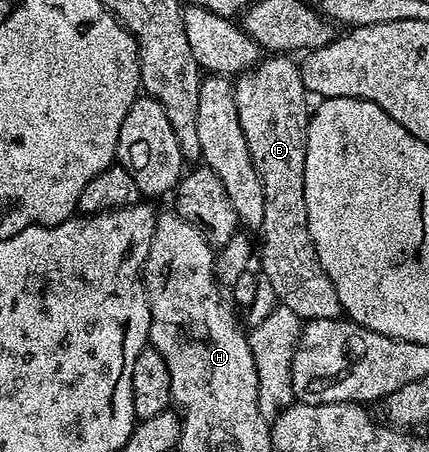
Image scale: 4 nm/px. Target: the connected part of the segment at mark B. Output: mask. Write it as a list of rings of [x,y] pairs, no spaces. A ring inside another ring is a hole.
[[[275,53],[255,64],[250,71],[244,71],[234,80],[235,100],[237,101],[237,117],[241,117],[241,133],[245,133],[245,145],[249,145],[249,157],[253,157],[253,165],[257,169],[257,177],[261,181],[261,189],[265,193],[265,221],[261,228],[263,234],[263,269],[261,275],[269,279],[273,285],[278,302],[287,306],[302,321],[313,319],[338,319],[343,315],[343,306],[337,297],[337,289],[333,289],[333,281],[325,273],[321,261],[317,257],[317,249],[309,233],[309,213],[305,209],[305,149],[307,148],[307,120],[309,118],[309,92],[303,85],[303,72],[298,62],[294,63],[292,56],[287,53]]]

